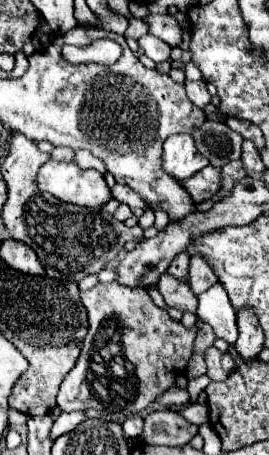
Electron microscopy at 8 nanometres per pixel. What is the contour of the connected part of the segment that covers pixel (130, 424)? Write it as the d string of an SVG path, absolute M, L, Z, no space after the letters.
M129 416L121 426L127 438L137 438L143 432L143 416Z

